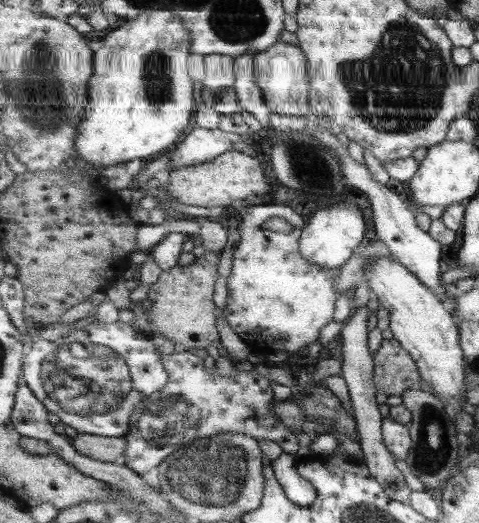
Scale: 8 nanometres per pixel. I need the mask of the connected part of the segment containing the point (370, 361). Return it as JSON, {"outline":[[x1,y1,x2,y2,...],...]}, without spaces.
{"outline":[[366,306,356,309,351,319,343,327,342,335,342,351,341,358,343,360,343,379,348,385,349,397,351,400,352,412,355,414,358,424,358,435,360,437,360,447,362,449,365,461,368,467,371,467,372,475,382,484,384,491,391,496,393,500,400,501,404,504,411,503,413,494,412,489,408,487,402,471,396,465,396,459,388,446,385,444,383,436,384,418,380,413,380,404,376,399,375,384,375,359,368,349,368,309]]}

